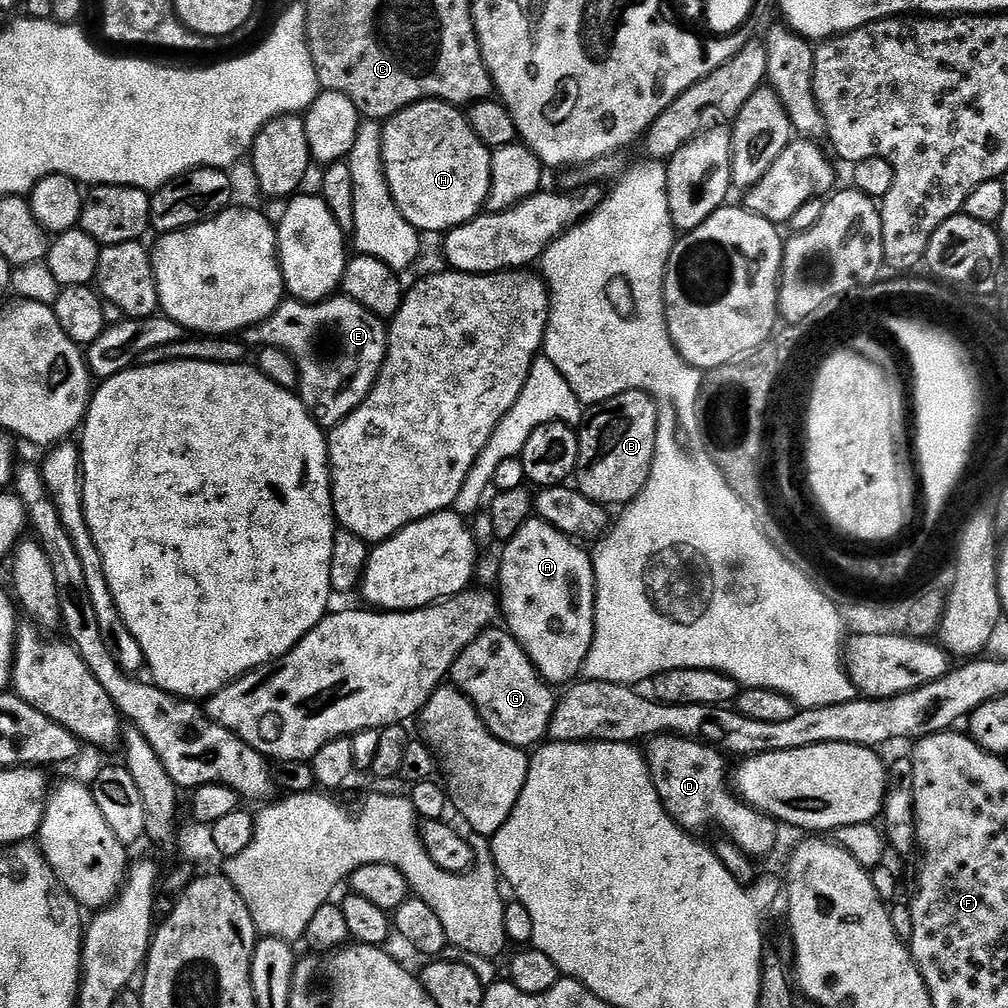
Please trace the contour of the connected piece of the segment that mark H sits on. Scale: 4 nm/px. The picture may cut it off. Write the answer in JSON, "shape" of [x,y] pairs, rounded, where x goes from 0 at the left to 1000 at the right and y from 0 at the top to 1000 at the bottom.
{"shape":[[[416,99],[385,116],[379,123],[378,151],[382,176],[395,208],[418,231],[443,232],[463,218],[471,218],[484,201],[488,151],[466,129],[463,114],[439,99]]]}

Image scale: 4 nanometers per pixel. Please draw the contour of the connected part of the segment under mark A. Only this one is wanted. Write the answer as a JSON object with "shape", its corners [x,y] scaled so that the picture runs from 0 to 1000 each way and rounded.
{"shape":[[[529,514],[514,526],[514,530],[510,530],[510,534],[502,537],[498,550],[494,598],[499,614],[504,614],[503,626],[518,640],[532,666],[548,681],[563,680],[578,668],[581,649],[589,633],[591,566],[587,564],[587,552],[574,543],[578,544],[568,533],[560,532],[541,516]]]}

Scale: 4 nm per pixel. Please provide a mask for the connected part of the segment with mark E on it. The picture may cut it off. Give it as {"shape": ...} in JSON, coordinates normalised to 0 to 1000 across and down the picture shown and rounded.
{"shape":[[[340,292],[330,293],[315,302],[283,297],[272,312],[268,312],[259,321],[245,326],[240,337],[246,343],[255,340],[254,342],[264,345],[279,345],[290,353],[298,372],[296,392],[314,421],[322,427],[328,427],[340,419],[369,390],[385,350],[385,326],[382,318],[363,308],[355,299],[346,298]]]}

